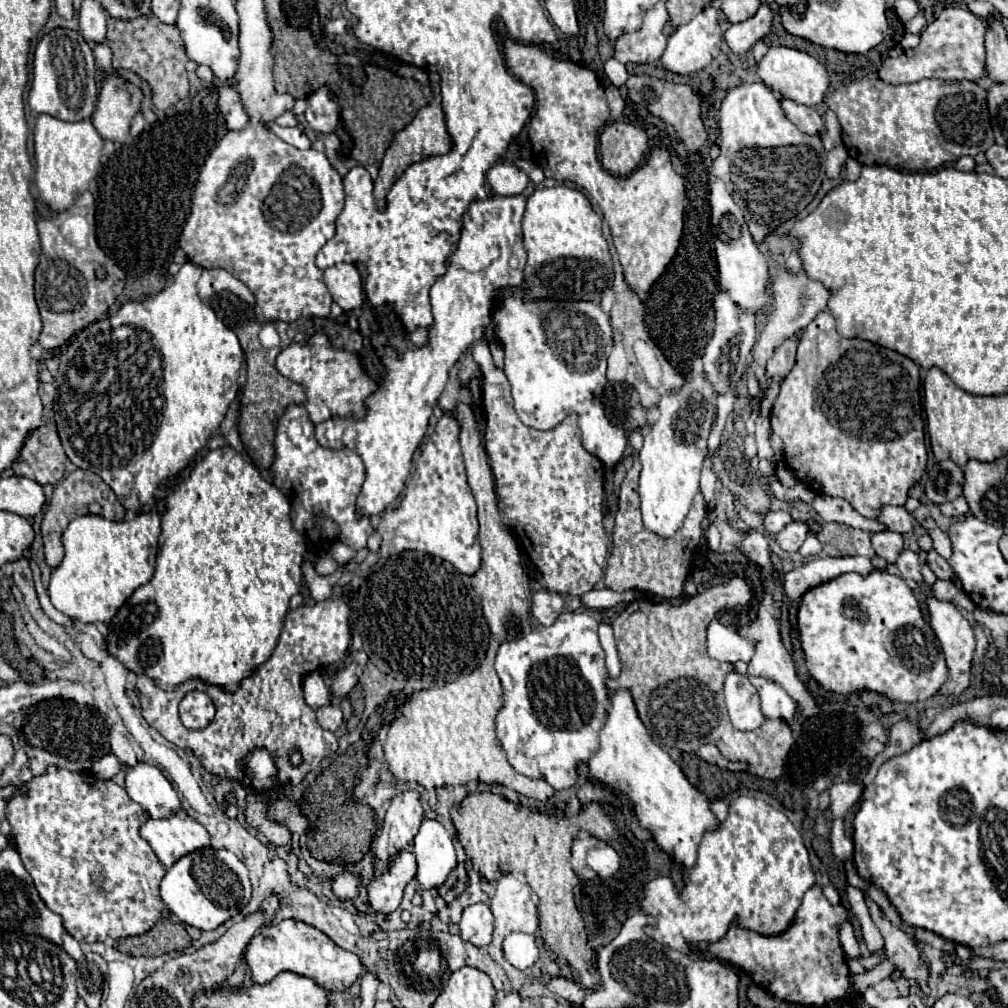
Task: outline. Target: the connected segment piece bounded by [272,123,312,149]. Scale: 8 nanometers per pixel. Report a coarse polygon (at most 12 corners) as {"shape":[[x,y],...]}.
{"shape":[[272,125],[272,131],[298,149],[310,149],[310,139],[298,127]]}

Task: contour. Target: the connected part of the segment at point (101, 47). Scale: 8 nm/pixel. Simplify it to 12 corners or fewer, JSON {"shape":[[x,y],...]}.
{"shape":[[96,43],[92,51],[104,71],[110,71],[112,49]]}

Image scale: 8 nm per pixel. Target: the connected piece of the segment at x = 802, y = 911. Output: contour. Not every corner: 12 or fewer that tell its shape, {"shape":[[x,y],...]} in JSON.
{"shape":[[816,885],[768,939],[730,927],[708,953],[804,1007],[836,1007],[846,919]]}

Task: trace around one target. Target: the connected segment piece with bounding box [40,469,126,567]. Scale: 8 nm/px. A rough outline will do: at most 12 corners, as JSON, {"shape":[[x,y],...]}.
{"shape":[[76,469],[54,485],[40,533],[50,567],[64,557],[76,515],[124,519],[124,505],[98,475]]}

